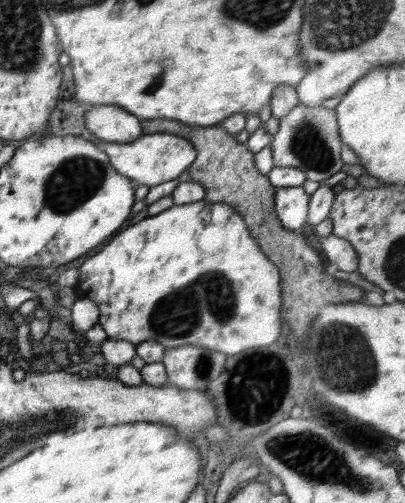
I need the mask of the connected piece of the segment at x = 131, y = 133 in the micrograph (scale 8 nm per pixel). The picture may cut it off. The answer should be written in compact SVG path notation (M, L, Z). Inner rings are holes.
M115 105L87 107L85 126L105 142L128 143L142 136L141 119Z

